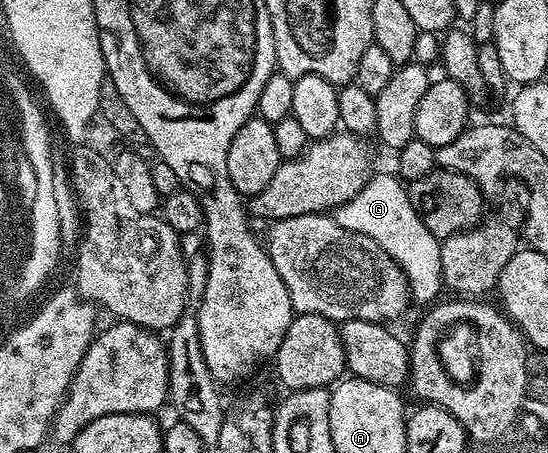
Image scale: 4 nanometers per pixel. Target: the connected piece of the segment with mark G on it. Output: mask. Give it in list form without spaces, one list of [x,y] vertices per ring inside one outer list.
[[[372,174],[366,185],[349,202],[342,203],[333,212],[333,218],[337,225],[341,225],[350,231],[356,231],[362,235],[368,235],[395,264],[405,273],[409,295],[412,300],[431,305],[440,298],[439,291],[444,290],[441,277],[441,249],[440,239],[431,235],[429,229],[419,219],[419,216],[411,213],[407,219],[407,236],[403,239],[403,207],[405,211],[405,187],[394,174]]]

